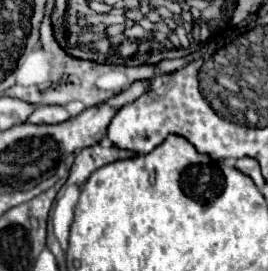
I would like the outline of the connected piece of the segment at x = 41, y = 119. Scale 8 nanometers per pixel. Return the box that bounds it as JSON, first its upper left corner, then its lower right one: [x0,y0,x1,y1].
[30,105,70,123]

